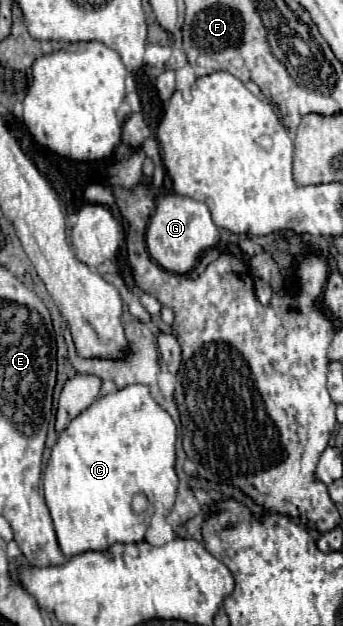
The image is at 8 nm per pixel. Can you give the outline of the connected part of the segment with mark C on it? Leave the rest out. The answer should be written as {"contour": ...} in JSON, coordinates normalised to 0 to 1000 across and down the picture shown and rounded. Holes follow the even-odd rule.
{"contour":[[[411,612],[341,621],[335,628],[283,637],[259,653],[224,663],[195,679],[195,685],[172,692],[125,759],[131,800],[155,826],[178,880],[195,890],[213,890],[248,880],[306,880],[312,871],[329,867],[411,864],[423,858],[434,826],[458,804],[487,819],[510,804],[510,788],[522,775],[522,762],[510,752],[510,708],[516,682],[499,663],[440,634],[434,618]],[[399,788],[417,788],[434,797],[434,813],[417,819],[394,819],[382,810],[382,797]]]}

